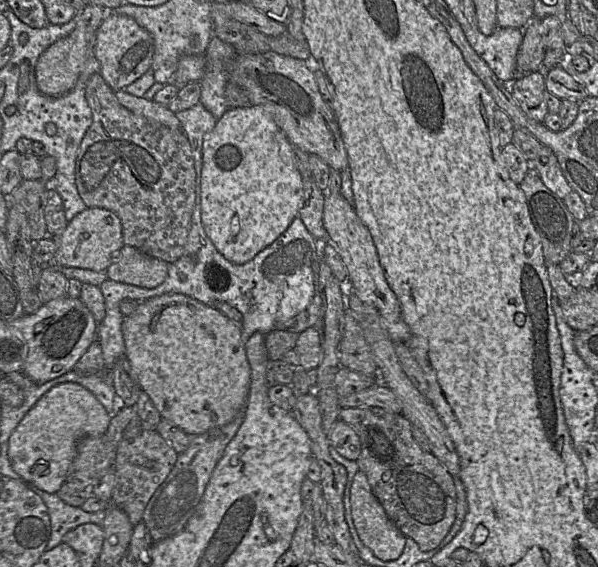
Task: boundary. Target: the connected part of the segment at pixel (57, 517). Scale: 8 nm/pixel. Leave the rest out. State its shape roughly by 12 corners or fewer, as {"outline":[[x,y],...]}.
{"outline":[[31,483],[48,508],[51,536],[46,551],[79,525],[102,526],[105,511],[86,512]]}

